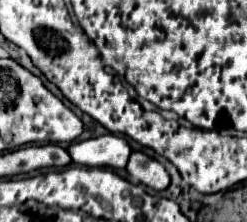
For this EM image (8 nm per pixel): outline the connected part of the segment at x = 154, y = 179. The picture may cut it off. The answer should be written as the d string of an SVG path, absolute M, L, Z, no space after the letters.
M133 152L127 162L127 172L135 183L145 184L153 190L165 190L169 186L167 170L143 152Z

